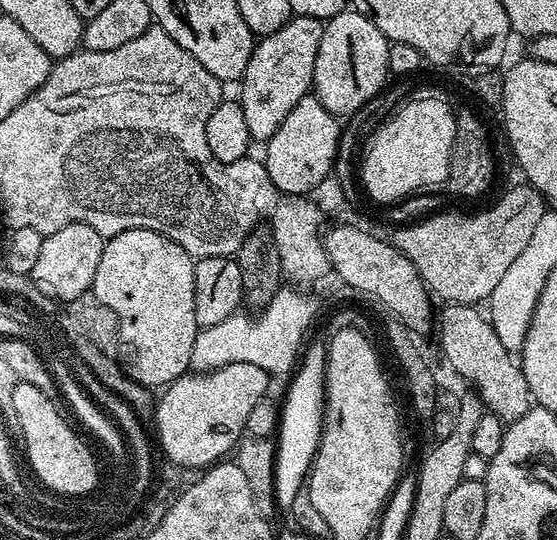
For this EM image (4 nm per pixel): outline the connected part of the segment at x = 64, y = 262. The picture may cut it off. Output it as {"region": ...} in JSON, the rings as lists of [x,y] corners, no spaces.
{"region":[[[82,222],[67,224],[67,228],[59,228],[59,232],[46,234],[42,247],[31,273],[32,282],[39,288],[41,294],[46,294],[51,300],[58,298],[58,303],[64,304],[92,291],[95,280],[95,268],[99,268],[99,256],[103,256],[106,239],[102,238],[95,228]]]}

